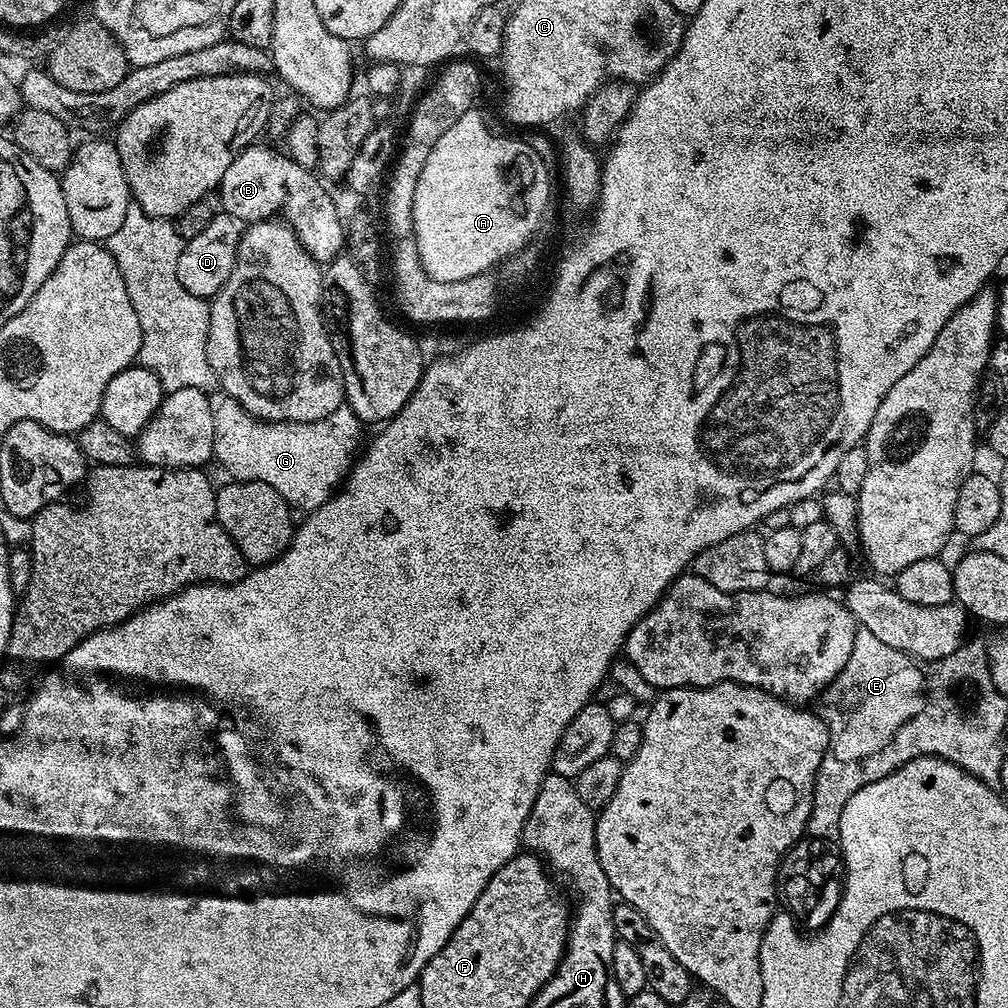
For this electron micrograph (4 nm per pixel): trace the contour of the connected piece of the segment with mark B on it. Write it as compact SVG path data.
M260 142L243 148L234 162L230 162L226 174L222 174L218 189L221 209L241 222L263 222L281 216L298 242L317 262L335 260L346 248L345 221L342 218L340 221L340 212L331 194L323 188L321 177L280 152L263 148Z

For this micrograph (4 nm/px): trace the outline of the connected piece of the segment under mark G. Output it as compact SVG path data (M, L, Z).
M224 398L221 399L221 401L221 404L217 403L214 408L214 450L212 454L215 463L220 463L221 466L229 472L227 475L231 477L231 479L249 480L250 482L266 482L266 486L274 486L274 490L278 490L278 494L282 494L284 501L293 509L299 510L299 508L301 508L301 513L304 514L316 511L318 506L322 506L326 503L337 489L341 487L342 481L345 479L346 473L349 471L358 449L361 447L360 428L362 429L362 422L358 418L358 414L354 414L347 406L342 406L338 410L334 410L334 414L326 414L326 418L318 418L314 422L290 422L289 420L259 420L258 417L251 416L237 400Z

